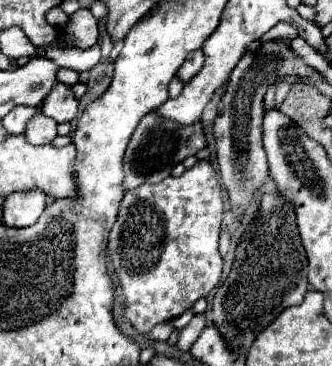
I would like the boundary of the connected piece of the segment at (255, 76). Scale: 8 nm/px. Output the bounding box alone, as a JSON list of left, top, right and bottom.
[213,41,309,211]

